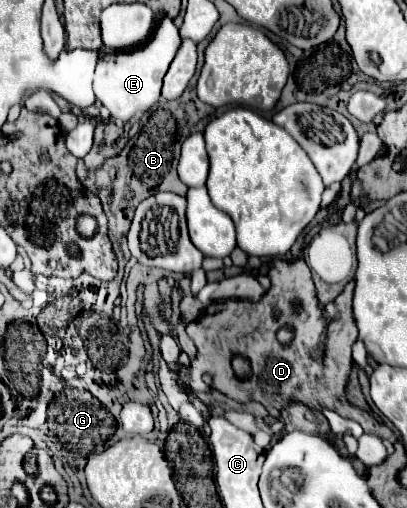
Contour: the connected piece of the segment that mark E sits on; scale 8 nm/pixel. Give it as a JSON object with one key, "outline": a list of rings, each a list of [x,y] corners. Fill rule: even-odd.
{"outline":[[[163,17],[145,47],[135,51],[115,51],[99,57],[93,77],[93,91],[95,97],[101,101],[101,105],[109,109],[113,119],[125,123],[135,113],[147,111],[151,105],[159,101],[163,77],[169,69],[169,63],[175,57],[175,51],[179,49],[179,43],[181,43],[179,29],[173,25],[169,17]]]}

